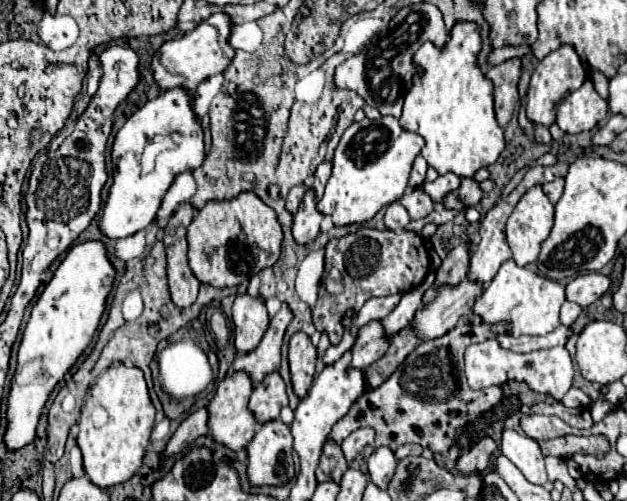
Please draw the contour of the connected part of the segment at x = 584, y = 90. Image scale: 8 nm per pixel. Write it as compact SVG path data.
M591 79L569 93L557 107L557 125L565 133L581 133L593 129L601 119L607 117L607 101L599 97Z

